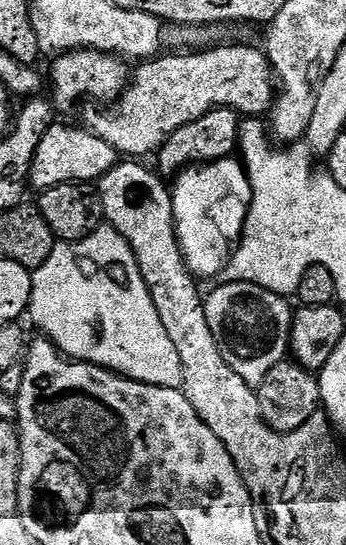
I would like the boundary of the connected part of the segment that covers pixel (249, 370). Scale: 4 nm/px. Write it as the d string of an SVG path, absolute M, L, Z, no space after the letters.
M244 281L222 283L222 286L214 290L211 295L209 293L205 298L205 303L208 327L216 338L224 361L228 363L232 371L236 372L236 375L256 389L269 371L287 358L293 330L293 308L290 309L290 303L285 298L268 291L267 288L257 287L255 284L248 284Z

